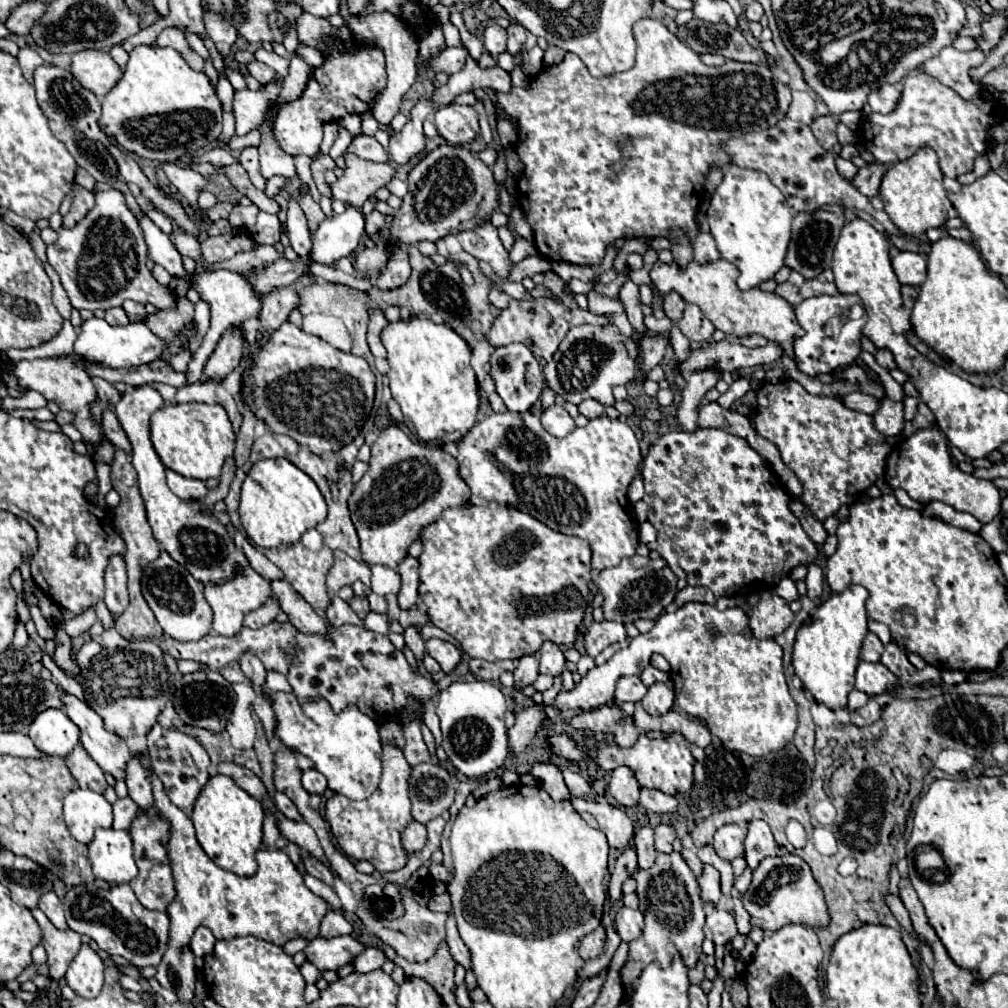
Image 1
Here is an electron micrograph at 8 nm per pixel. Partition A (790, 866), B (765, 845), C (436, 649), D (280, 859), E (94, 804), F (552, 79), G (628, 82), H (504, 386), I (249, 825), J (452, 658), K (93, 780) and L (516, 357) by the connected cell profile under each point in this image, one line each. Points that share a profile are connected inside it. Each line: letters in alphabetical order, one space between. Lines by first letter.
A
B
C J
D
E
F G
H L
I
K

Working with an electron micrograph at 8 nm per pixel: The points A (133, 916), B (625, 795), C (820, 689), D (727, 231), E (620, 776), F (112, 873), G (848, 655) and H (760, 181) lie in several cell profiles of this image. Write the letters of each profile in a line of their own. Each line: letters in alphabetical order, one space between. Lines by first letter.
A
B E
C G
D H
F

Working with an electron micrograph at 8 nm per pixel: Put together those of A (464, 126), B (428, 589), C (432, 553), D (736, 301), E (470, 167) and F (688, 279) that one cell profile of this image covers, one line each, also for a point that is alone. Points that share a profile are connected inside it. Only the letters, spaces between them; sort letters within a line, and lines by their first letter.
A
B C
D F
E

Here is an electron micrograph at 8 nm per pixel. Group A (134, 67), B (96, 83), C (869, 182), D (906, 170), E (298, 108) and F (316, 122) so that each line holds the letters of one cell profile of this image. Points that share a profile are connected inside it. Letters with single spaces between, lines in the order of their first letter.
A
B
C
D
E F

